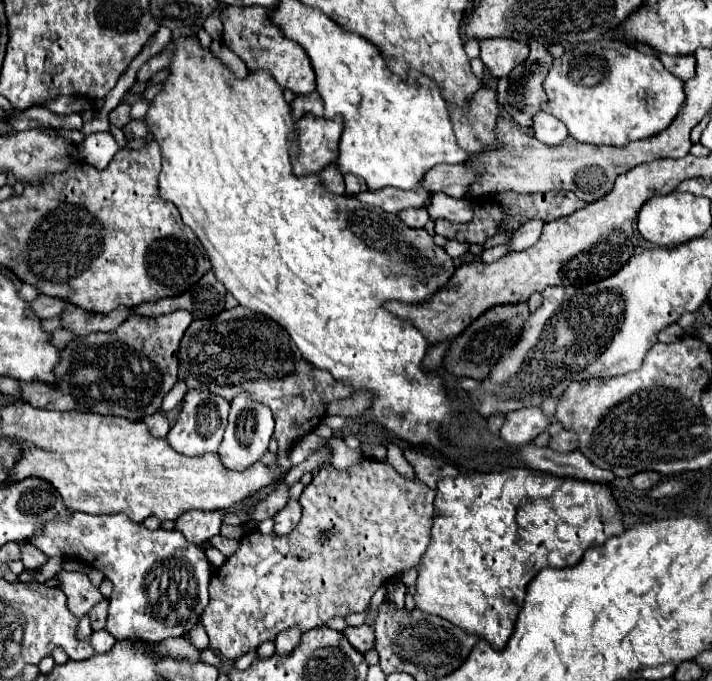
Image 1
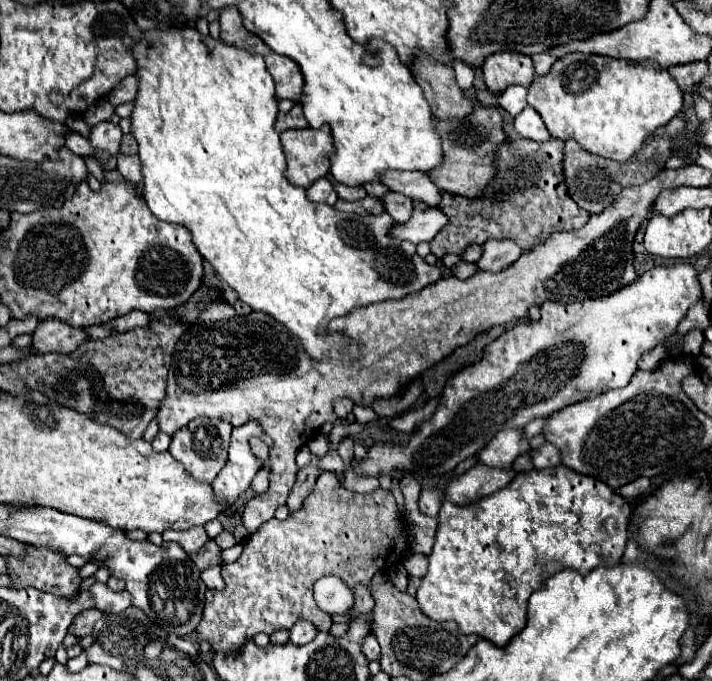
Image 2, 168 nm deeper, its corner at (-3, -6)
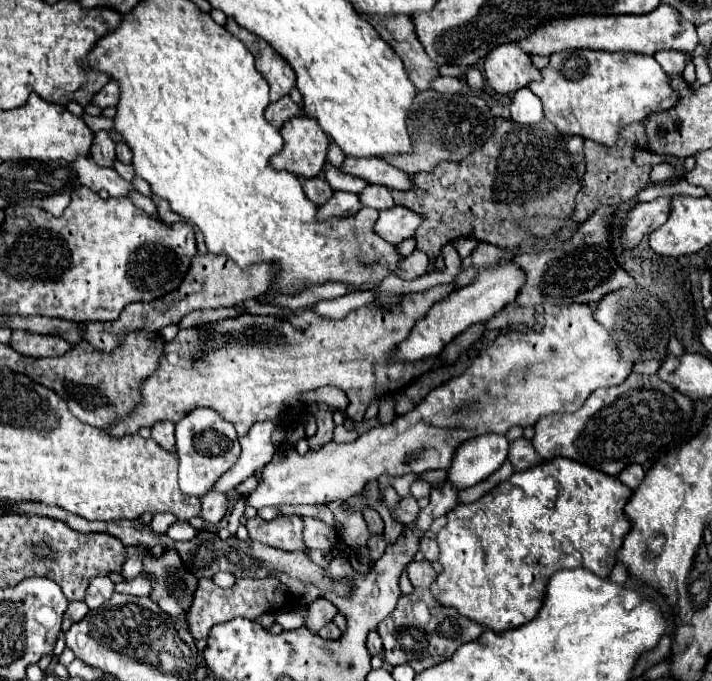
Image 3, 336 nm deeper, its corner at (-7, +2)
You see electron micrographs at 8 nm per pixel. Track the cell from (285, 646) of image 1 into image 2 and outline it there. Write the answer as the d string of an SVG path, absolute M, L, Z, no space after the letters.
M297 621L297 623L291 627L289 633L291 633L291 637L289 637L291 643L295 643L295 645L305 645L305 643L309 643L309 641L315 639L317 629L315 629L315 625L311 625L311 623L307 623L307 621Z

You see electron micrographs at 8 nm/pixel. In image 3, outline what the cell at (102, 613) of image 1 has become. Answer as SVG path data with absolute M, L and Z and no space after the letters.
M71 601L69 603L69 609L67 609L67 615L63 617L63 631L69 631L69 627L77 621L81 621L85 615L87 615L89 607L85 601Z

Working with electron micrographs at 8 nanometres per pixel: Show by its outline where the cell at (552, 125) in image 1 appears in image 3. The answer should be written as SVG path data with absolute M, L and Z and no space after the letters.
M523 87L513 95L513 103L511 103L511 117L517 123L525 123L525 125L535 125L543 121L543 105L541 99L537 95L531 93L531 89Z

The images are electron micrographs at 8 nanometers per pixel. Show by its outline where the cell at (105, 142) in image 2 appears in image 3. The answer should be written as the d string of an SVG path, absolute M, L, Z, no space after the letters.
M107 131L95 133L95 141L91 145L91 159L97 165L111 167L111 161L115 159L115 141L109 137Z

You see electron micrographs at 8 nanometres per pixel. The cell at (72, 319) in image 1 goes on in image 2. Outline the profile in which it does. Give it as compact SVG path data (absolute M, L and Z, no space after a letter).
M45 319L33 331L33 355L39 353L73 353L87 339L81 327L65 325L59 319Z

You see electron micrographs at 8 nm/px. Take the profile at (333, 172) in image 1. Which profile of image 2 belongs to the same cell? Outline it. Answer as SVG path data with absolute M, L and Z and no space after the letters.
M319 179L319 181L315 181L315 183L307 189L307 199L313 201L313 203L335 205L337 193L333 191L333 185L329 183L329 179Z

